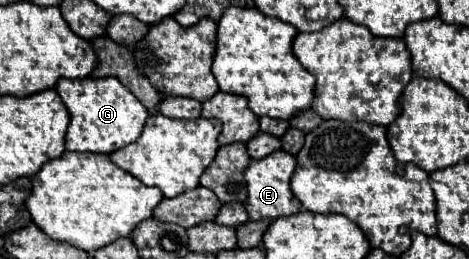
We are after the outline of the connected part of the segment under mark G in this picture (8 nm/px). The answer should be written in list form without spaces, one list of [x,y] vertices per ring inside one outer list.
[[[116,77],[102,79],[60,79],[56,91],[62,97],[68,113],[70,125],[66,133],[66,149],[70,151],[92,151],[92,153],[112,153],[128,143],[134,143],[142,133],[148,119],[148,109],[118,83]]]

